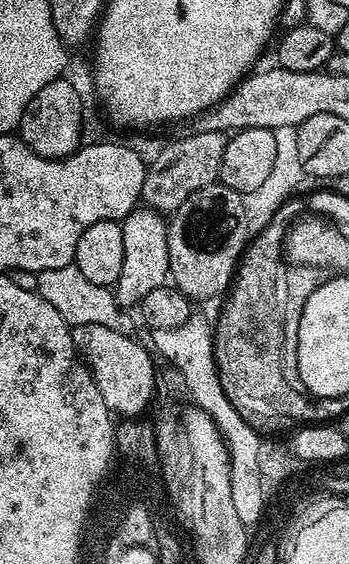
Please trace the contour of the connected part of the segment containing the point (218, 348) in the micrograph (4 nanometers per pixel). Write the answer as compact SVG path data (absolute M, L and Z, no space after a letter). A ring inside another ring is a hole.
M281 217L281 221L275 221L268 218L264 225L273 229L273 241L269 241L269 237L265 237L265 241L261 241L261 236L255 233L249 244L245 246L244 253L241 254L239 262L243 267L255 267L251 273L261 273L261 289L255 285L255 297L253 295L243 295L239 291L230 288L227 293L229 302L225 305L225 310L221 313L221 318L215 321L213 330L213 350L215 351L215 359L217 360L217 370L219 371L219 383L223 383L223 391L227 395L227 399L232 402L241 399L241 389L249 391L247 395L247 405L241 408L241 412L251 415L251 399L253 399L254 418L270 417L277 419L281 414L281 409L277 409L277 405L269 405L269 397L265 397L265 393L293 393L294 389L299 387L299 378L297 376L297 344L299 343L299 319L303 315L303 307L307 303L307 299L311 295L311 291L315 291L323 280L322 270L308 269L302 265L291 265L285 260L284 256L279 260L273 261L276 249L284 250L285 236L289 233L289 227L293 224L293 220L289 217ZM251 259L267 259L267 263L251 263Z

